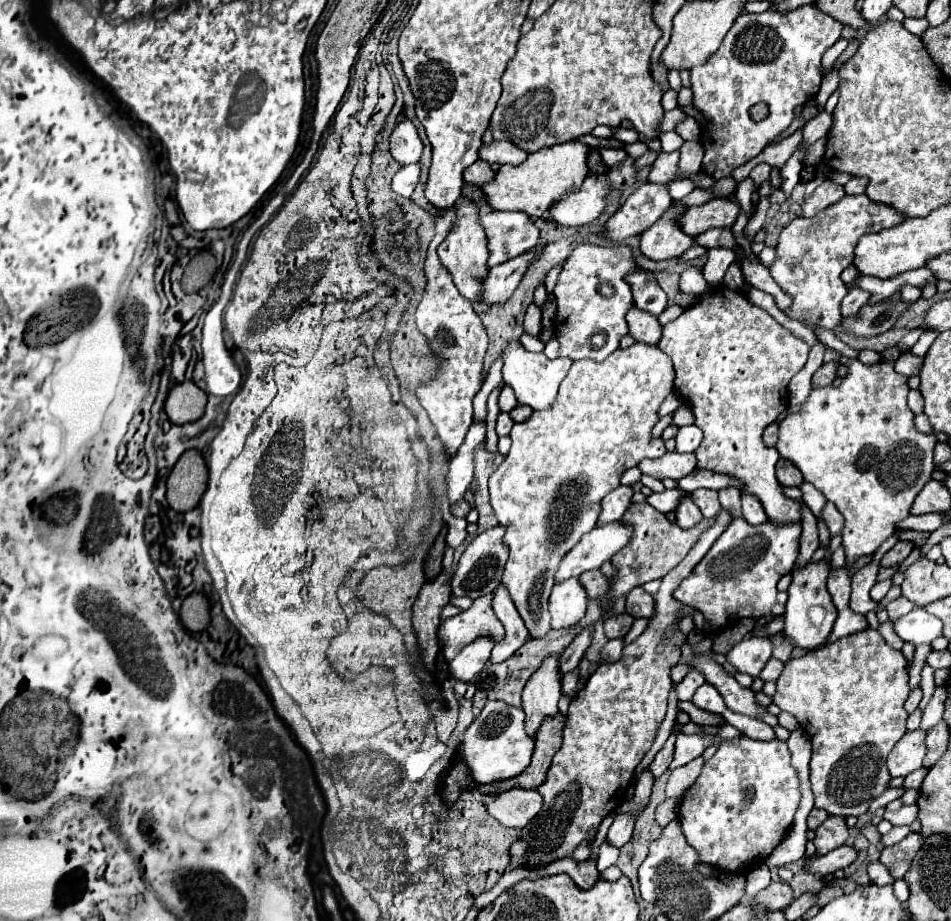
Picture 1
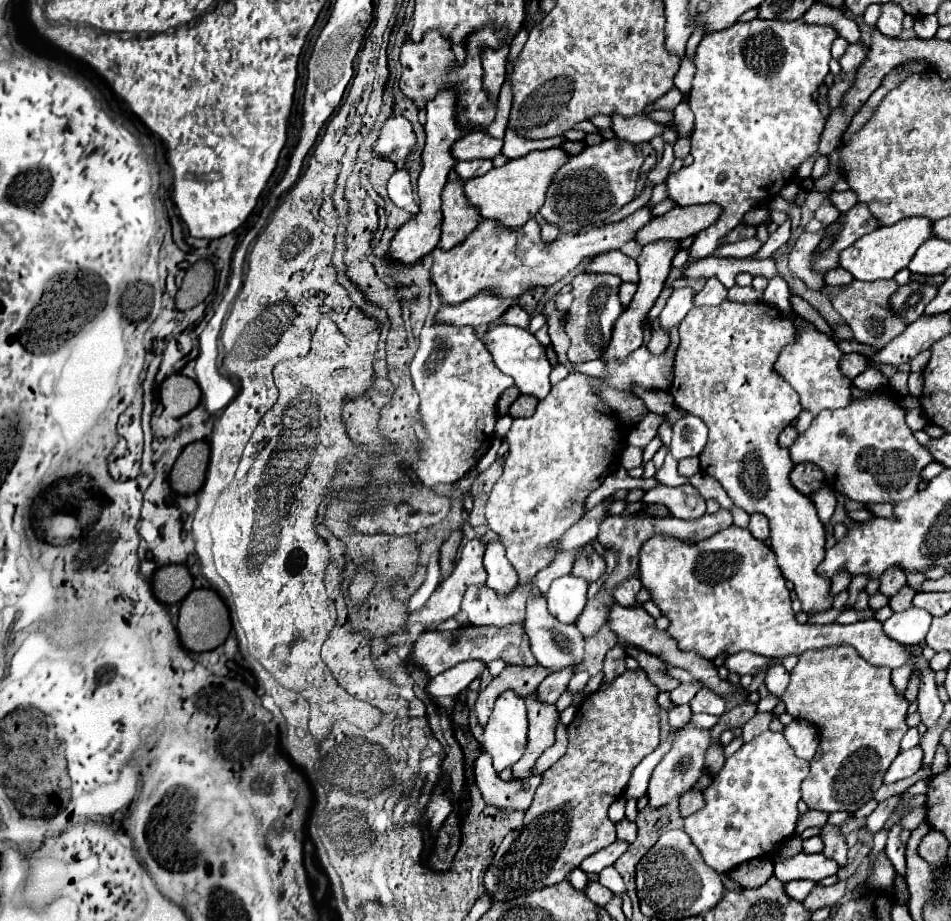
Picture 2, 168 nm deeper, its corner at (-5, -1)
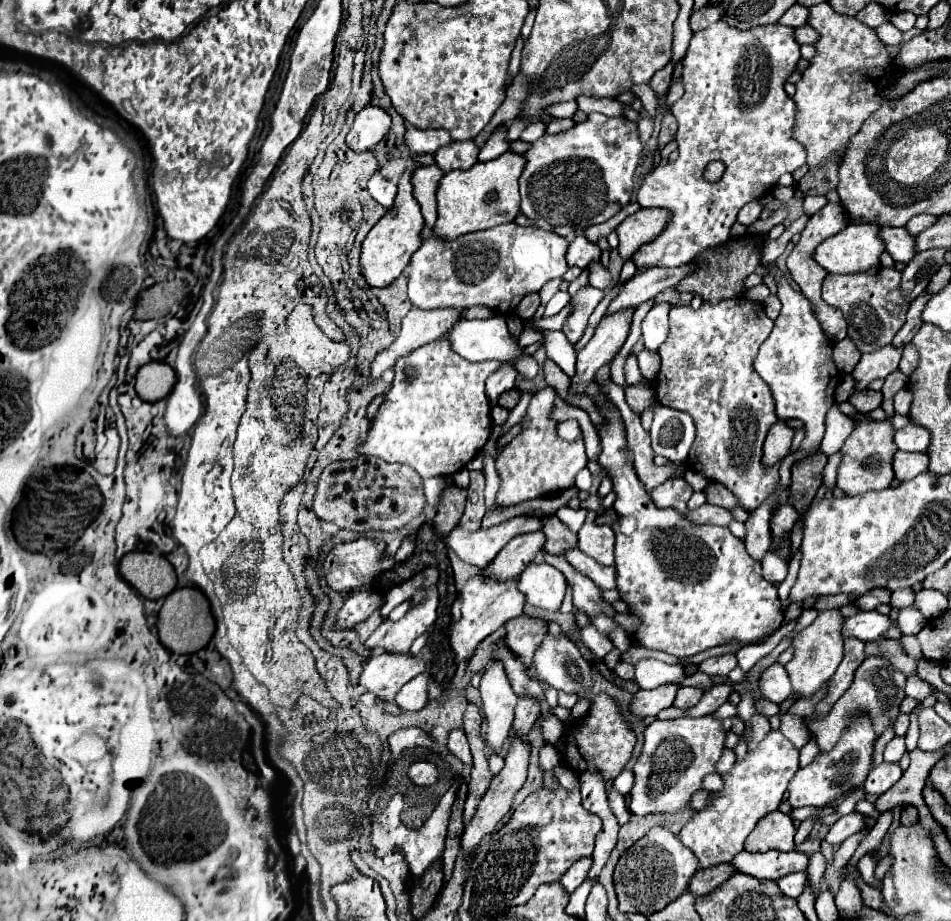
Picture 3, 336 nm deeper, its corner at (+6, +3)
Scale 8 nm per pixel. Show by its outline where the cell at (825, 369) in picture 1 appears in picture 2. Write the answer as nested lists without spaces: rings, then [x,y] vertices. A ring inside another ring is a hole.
[[[843,354],[841,362],[839,362],[839,370],[853,380],[857,374],[861,374],[867,368],[867,358],[861,354]]]

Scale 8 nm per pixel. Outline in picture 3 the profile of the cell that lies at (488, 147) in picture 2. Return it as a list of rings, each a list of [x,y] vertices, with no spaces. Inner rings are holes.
[[[406,128],[406,134],[404,134],[404,144],[406,148],[410,148],[412,152],[430,152],[434,154],[436,148],[440,146],[446,146],[450,144],[452,138],[448,136],[448,132],[444,130],[434,130],[434,128]]]

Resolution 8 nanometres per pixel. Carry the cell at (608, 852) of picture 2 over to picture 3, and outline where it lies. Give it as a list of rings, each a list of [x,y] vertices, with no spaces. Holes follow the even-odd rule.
[[[584,858],[584,860],[578,860],[576,864],[572,864],[572,868],[568,868],[568,872],[560,878],[560,884],[564,888],[564,892],[574,892],[584,880],[586,880],[586,874],[592,866],[592,858]]]

